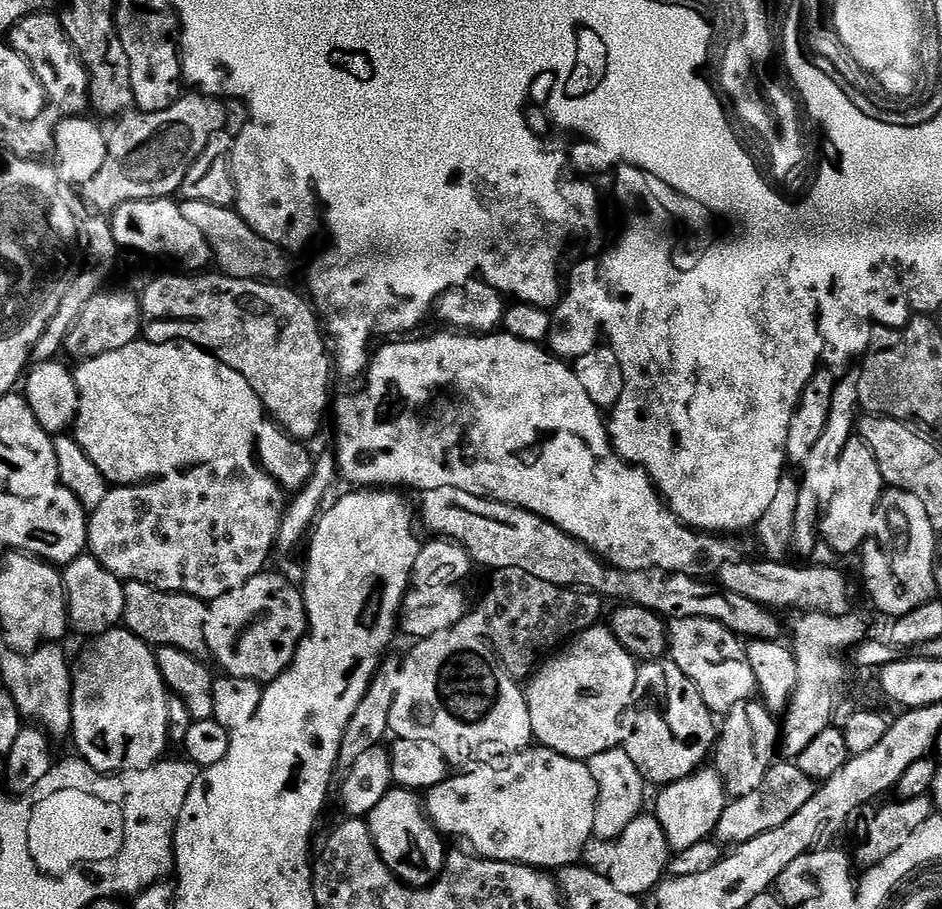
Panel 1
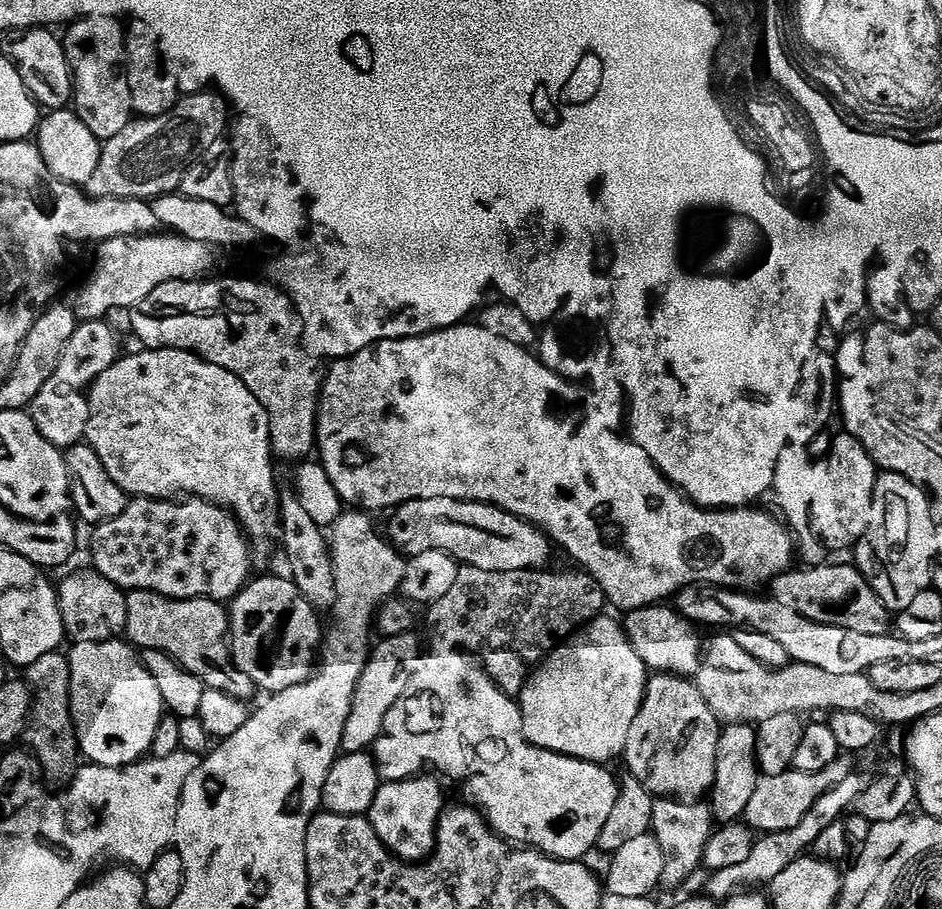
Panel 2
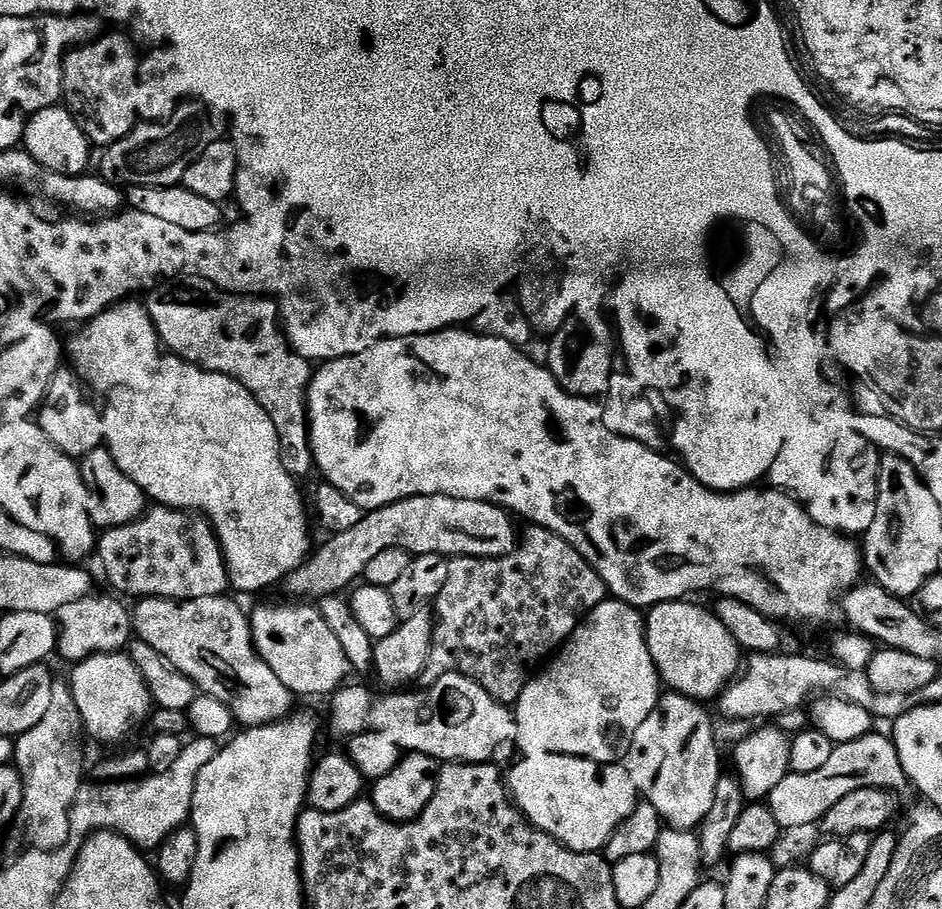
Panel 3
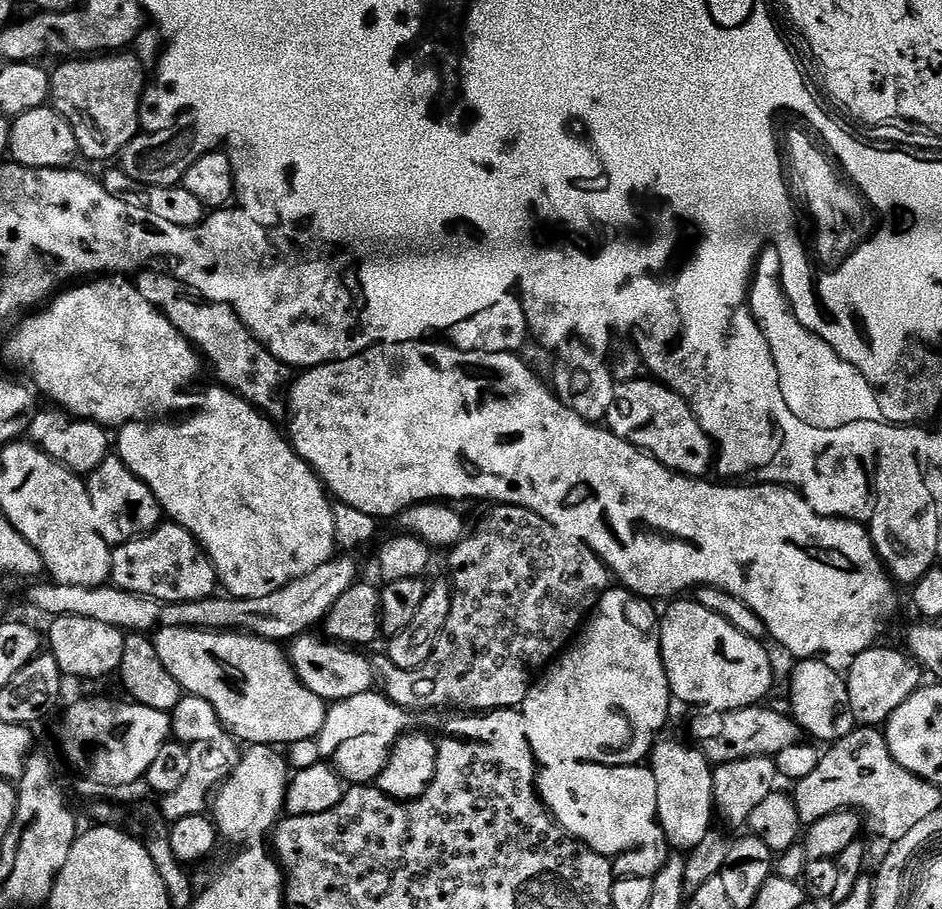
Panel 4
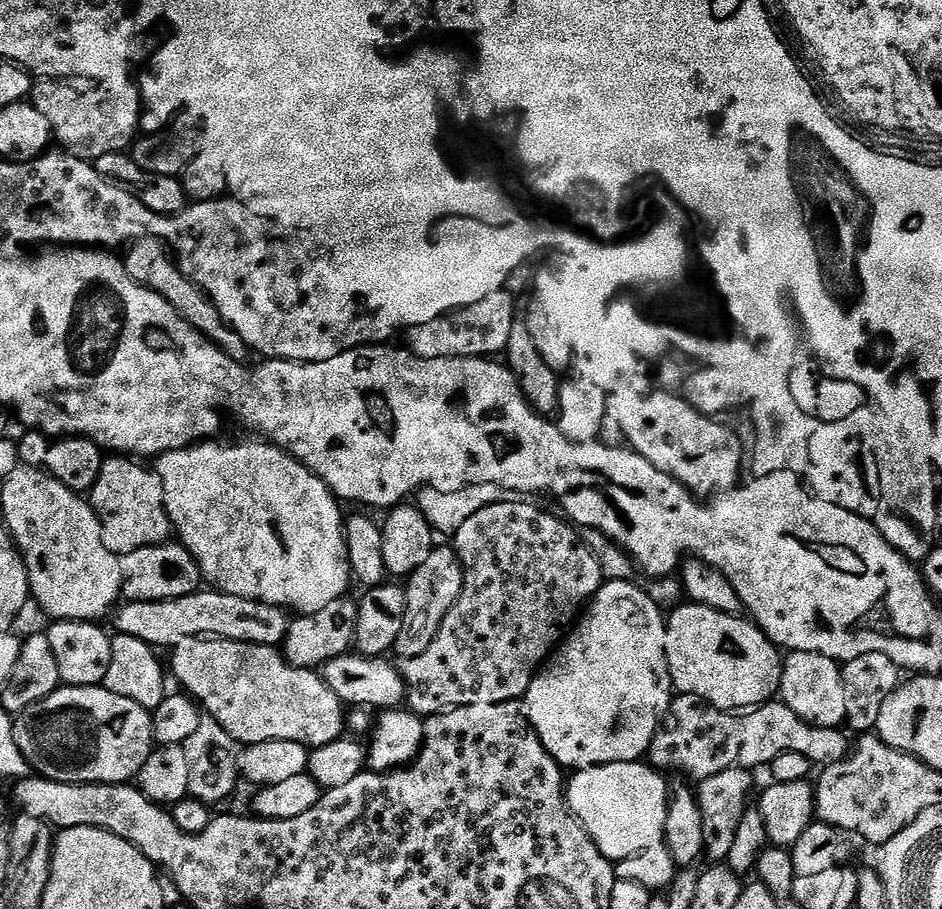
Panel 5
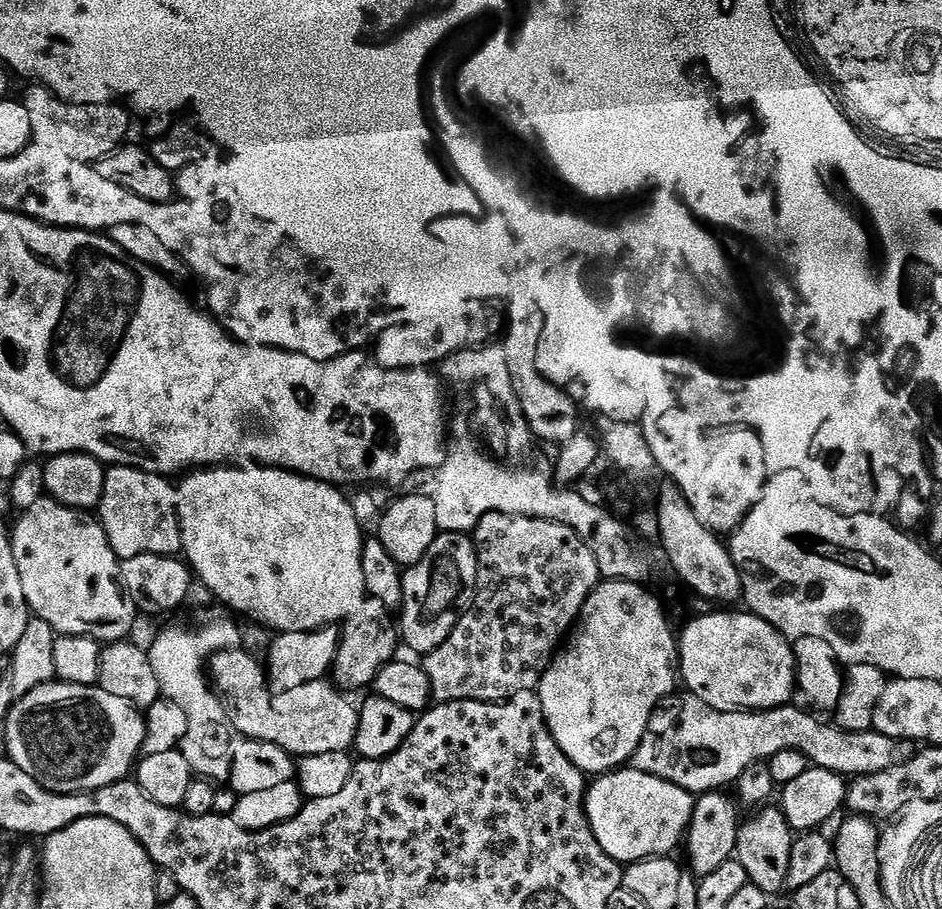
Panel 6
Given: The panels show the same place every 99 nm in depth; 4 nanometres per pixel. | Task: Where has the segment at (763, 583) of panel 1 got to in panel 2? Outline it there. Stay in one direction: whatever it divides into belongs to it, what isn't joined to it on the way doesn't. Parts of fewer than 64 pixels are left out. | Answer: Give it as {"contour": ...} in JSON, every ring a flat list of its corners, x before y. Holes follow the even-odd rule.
{"contour":[[827,562,816,567,800,566,800,569,786,571,772,581,771,599,782,602,782,606,790,606,790,610,798,610,798,614,819,624,842,626,846,630,855,630,857,634,889,635,894,624,893,613,889,612,882,598,874,594,859,568,848,564]]}

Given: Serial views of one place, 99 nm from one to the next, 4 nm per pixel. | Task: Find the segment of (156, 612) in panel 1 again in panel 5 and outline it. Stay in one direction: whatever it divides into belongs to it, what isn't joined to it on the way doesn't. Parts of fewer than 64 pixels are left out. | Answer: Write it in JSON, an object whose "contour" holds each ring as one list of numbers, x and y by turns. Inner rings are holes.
{"contour":[[197,638,175,645,170,655,170,672,184,687,181,689,216,720,237,745,281,740,298,742,311,750,345,735,346,708,338,694,326,686,319,671,296,668,288,663,279,647]]}

